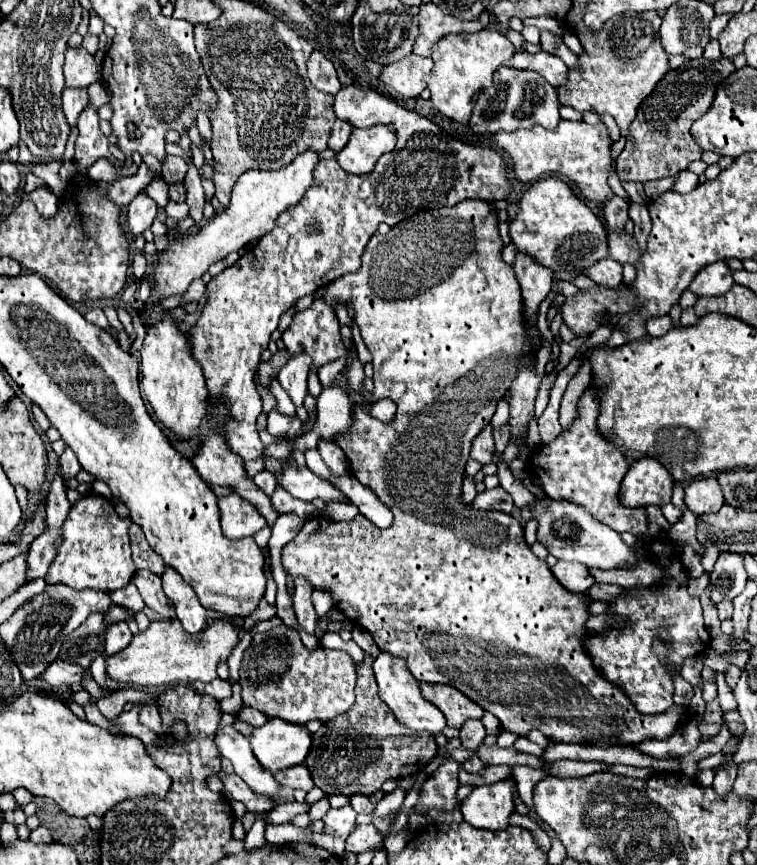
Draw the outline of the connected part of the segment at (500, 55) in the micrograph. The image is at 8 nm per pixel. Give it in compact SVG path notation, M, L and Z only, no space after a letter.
M482 29L478 33L458 33L458 35L446 35L436 47L432 49L432 61L434 67L428 75L428 89L430 89L430 101L432 105L446 117L468 123L472 107L476 103L476 95L484 87L488 87L494 79L494 71L514 55L514 45L510 39L496 31L496 29Z

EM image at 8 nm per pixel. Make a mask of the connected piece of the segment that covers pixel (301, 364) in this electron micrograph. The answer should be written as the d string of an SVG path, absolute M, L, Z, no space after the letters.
M298 355L296 359L290 359L288 365L284 365L278 375L278 383L284 387L284 391L290 395L296 407L302 407L308 395L306 377L308 377L308 355Z

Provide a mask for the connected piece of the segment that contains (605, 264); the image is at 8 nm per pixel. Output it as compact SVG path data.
M604 259L588 269L580 269L579 271L586 273L592 281L596 281L602 287L616 289L622 285L622 265L616 263L614 259Z

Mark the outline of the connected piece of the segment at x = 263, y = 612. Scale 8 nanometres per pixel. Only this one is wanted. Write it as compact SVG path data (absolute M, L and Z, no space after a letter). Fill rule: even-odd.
M262 597L262 599L260 599L260 603L258 603L258 607L256 607L256 611L254 611L252 615L244 617L244 619L242 619L242 623L244 623L244 627L248 629L248 627L256 625L256 623L258 623L258 621L262 621L262 619L270 619L272 615L276 615L276 607L268 605L268 603L266 603L266 599Z

